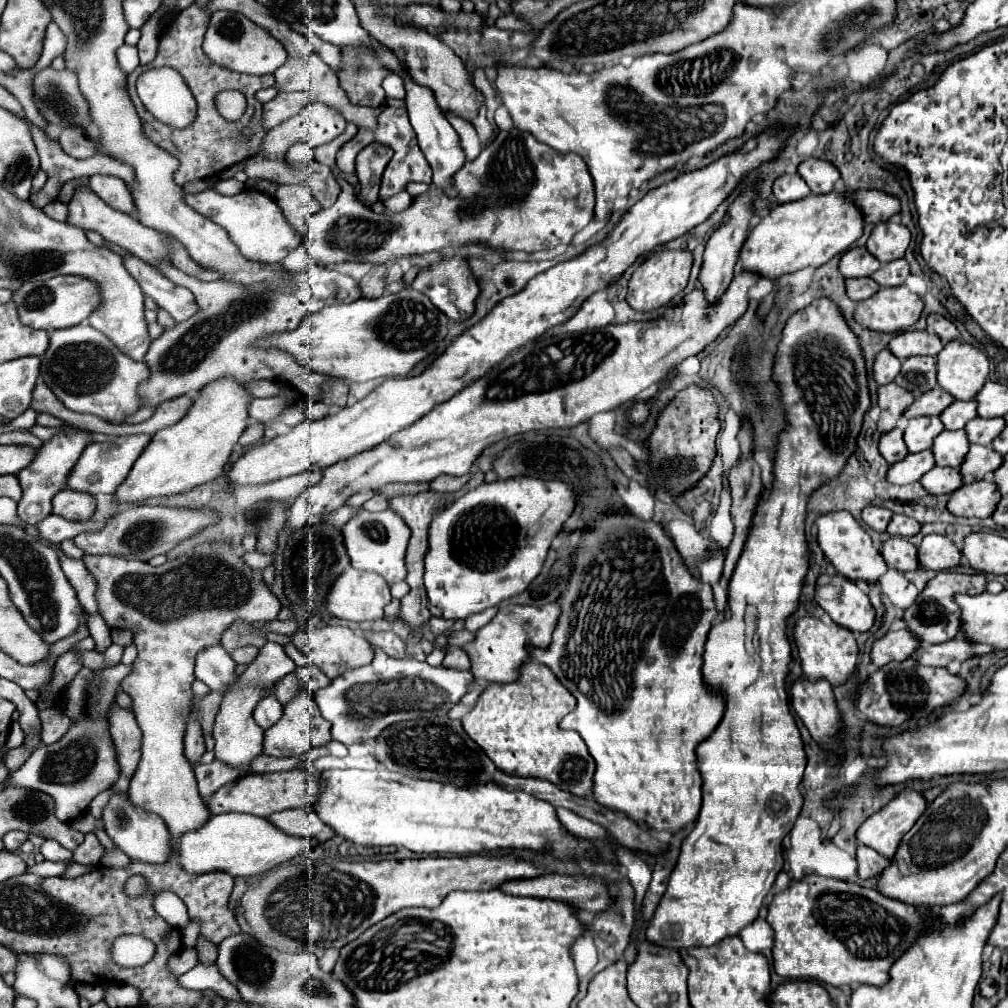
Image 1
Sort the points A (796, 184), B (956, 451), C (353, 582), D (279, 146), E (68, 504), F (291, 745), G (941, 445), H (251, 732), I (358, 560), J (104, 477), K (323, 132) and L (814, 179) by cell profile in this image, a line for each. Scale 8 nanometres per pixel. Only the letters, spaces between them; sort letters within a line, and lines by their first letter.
A
B G
C
D K
E
F
H
I
J
L

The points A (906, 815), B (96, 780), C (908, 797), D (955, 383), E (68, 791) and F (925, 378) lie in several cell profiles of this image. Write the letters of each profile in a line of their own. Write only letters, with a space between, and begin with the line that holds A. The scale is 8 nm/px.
A C
B E
D
F

